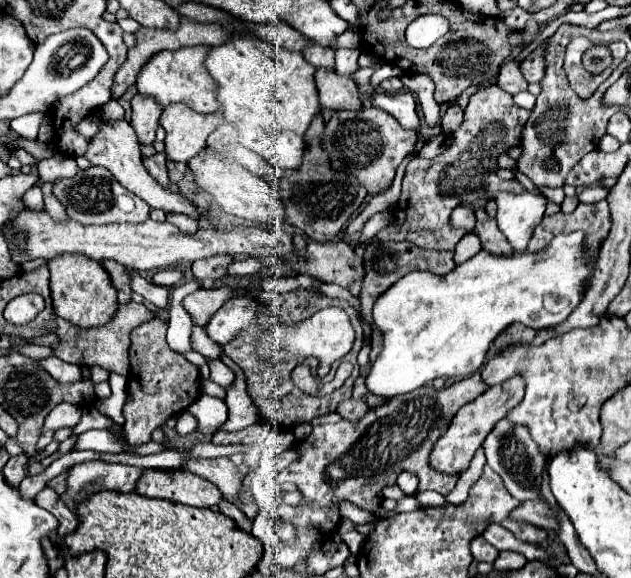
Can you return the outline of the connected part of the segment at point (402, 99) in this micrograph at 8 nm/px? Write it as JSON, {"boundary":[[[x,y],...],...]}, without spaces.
{"boundary":[[[377,94],[373,104],[389,112],[403,128],[419,130],[419,116],[415,112],[415,100],[411,94]]]}

